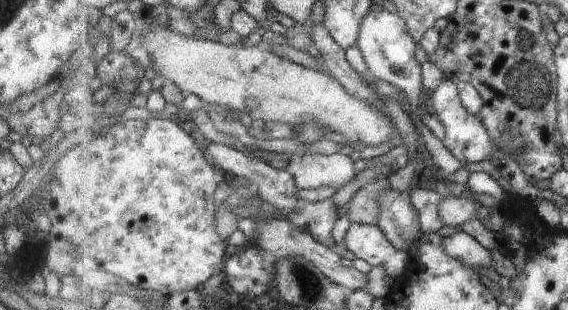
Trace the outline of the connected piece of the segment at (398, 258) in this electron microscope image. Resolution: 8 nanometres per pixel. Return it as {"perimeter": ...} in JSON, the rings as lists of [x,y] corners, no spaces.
{"perimeter":[[[351,223],[344,247],[371,266],[381,266],[394,279],[402,278],[407,271],[409,255],[395,248],[377,225]]]}

